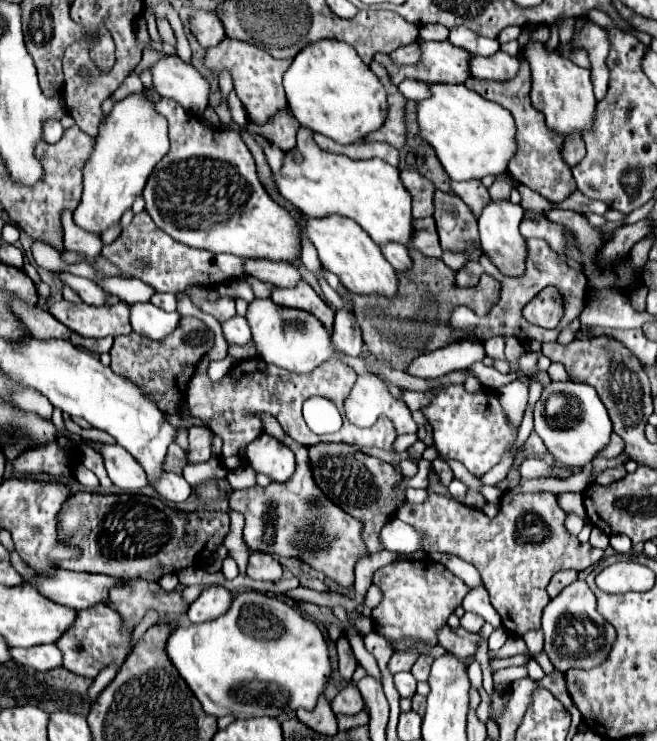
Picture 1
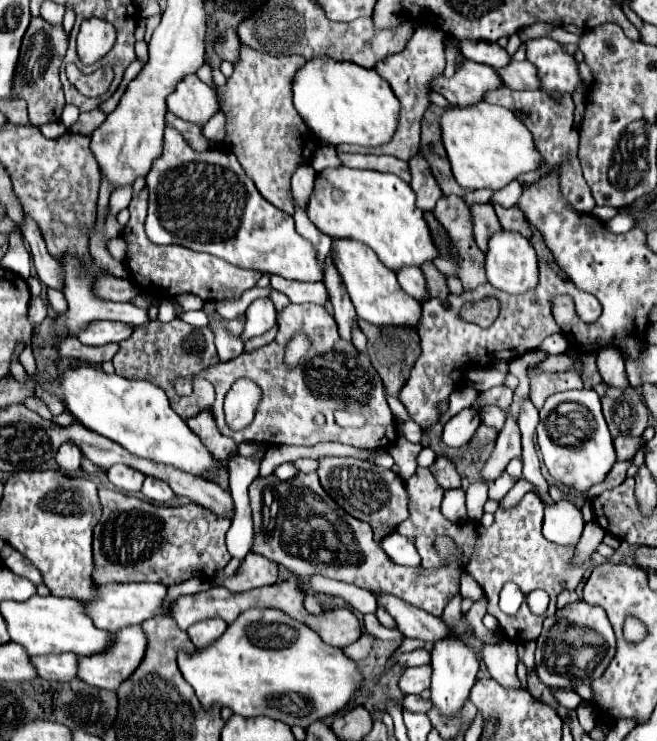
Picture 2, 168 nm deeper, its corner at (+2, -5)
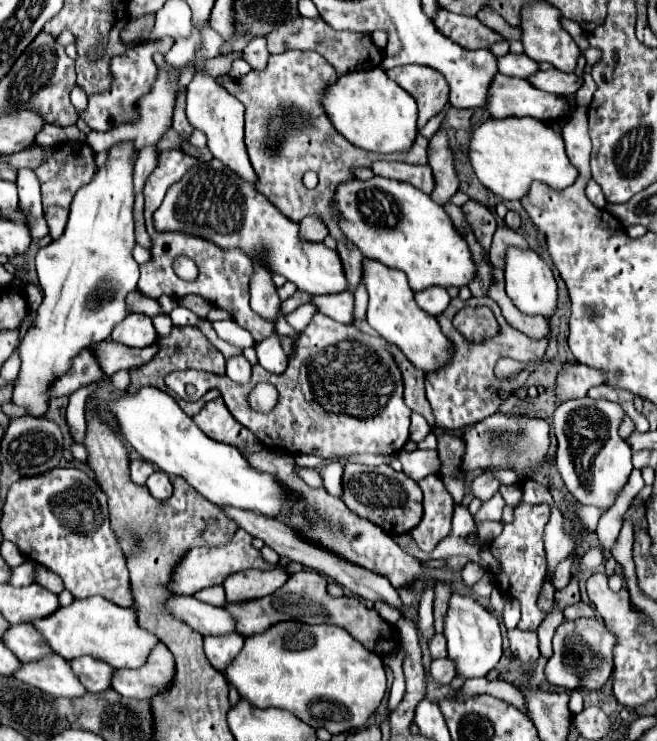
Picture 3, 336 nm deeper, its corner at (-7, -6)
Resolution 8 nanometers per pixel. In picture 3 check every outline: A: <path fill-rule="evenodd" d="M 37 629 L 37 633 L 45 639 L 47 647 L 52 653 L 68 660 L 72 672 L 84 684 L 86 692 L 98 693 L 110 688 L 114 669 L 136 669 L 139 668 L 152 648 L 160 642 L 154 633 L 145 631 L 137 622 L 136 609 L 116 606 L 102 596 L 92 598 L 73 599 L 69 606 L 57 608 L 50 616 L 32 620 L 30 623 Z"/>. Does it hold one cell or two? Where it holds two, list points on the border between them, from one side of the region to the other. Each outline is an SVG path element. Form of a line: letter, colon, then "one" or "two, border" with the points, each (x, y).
A: two, border (69, 661), (73, 657), (87, 654), (108, 663), (114, 668)

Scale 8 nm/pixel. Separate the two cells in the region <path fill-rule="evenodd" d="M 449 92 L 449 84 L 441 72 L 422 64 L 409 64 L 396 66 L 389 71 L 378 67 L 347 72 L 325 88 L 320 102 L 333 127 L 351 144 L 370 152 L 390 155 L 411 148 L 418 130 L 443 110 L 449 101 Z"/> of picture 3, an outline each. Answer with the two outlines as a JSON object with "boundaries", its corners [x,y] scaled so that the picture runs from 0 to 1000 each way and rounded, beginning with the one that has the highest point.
{"boundaries":[[[[642,86],[607,88],[588,99],[630,132],[636,143],[636,175],[668,154],[683,136],[680,107],[662,92]]],[[[578,90],[513,104],[511,111],[495,119],[487,138],[513,178],[553,202],[594,209],[626,200],[636,184],[636,143],[630,132]]]]}

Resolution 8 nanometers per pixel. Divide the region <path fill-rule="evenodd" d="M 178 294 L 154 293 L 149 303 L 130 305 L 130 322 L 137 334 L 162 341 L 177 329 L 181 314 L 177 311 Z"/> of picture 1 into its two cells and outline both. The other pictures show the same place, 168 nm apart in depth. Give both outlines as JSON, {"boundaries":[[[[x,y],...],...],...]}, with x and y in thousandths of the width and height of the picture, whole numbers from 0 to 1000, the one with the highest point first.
{"boundaries":[[[[234,395],[228,402],[227,409],[234,410],[234,413],[240,413],[240,416],[253,421],[268,421],[269,404],[271,397],[266,395]]],[[[231,409],[198,412],[198,435],[209,451],[228,459],[247,460],[269,444],[275,424],[253,421]]]]}

